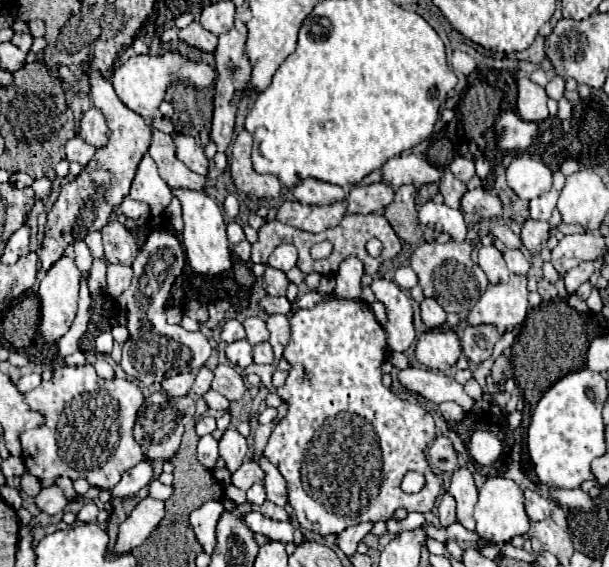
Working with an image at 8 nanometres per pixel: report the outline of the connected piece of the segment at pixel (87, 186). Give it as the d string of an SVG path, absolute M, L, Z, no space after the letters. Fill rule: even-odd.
M88 60L82 62L82 68L90 82L90 94L92 94L94 106L104 114L112 134L110 134L108 144L102 150L96 150L96 156L84 168L84 172L78 178L64 182L62 192L48 214L44 242L38 252L42 270L48 270L64 254L64 248L72 244L76 238L84 238L90 230L100 230L102 226L106 226L118 202L122 202L122 198L128 196L130 182L134 180L138 162L148 150L150 138L152 138L150 124L146 124L146 120L140 114L126 108L126 104L116 96L112 82L102 76L92 76L94 72Z

